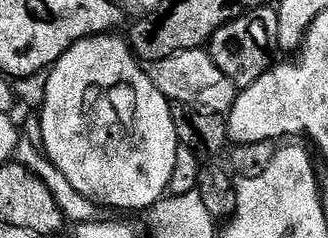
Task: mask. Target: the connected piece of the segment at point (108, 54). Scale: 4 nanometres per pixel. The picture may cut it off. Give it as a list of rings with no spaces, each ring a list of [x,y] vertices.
[[[105,34],[102,36],[90,36],[86,40],[80,40],[69,48],[62,58],[52,65],[47,73],[48,85],[44,88],[44,109],[38,112],[41,126],[42,151],[48,160],[54,164],[66,176],[67,181],[74,190],[91,200],[93,204],[101,209],[121,208],[124,212],[140,212],[152,209],[156,203],[165,198],[169,191],[168,183],[172,180],[172,175],[176,172],[176,159],[182,153],[182,145],[178,134],[174,130],[172,121],[172,104],[156,89],[156,84],[151,75],[146,71],[145,65],[136,59],[136,54],[132,50],[131,43],[127,39],[119,40],[116,34]]]

